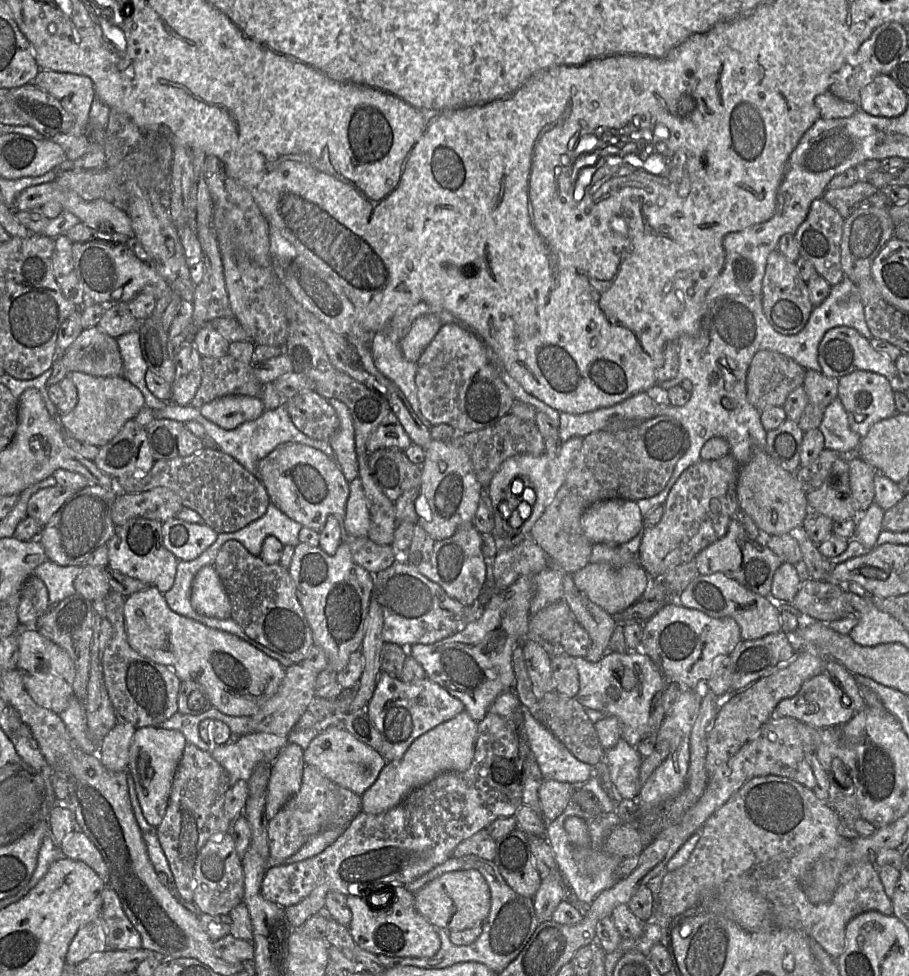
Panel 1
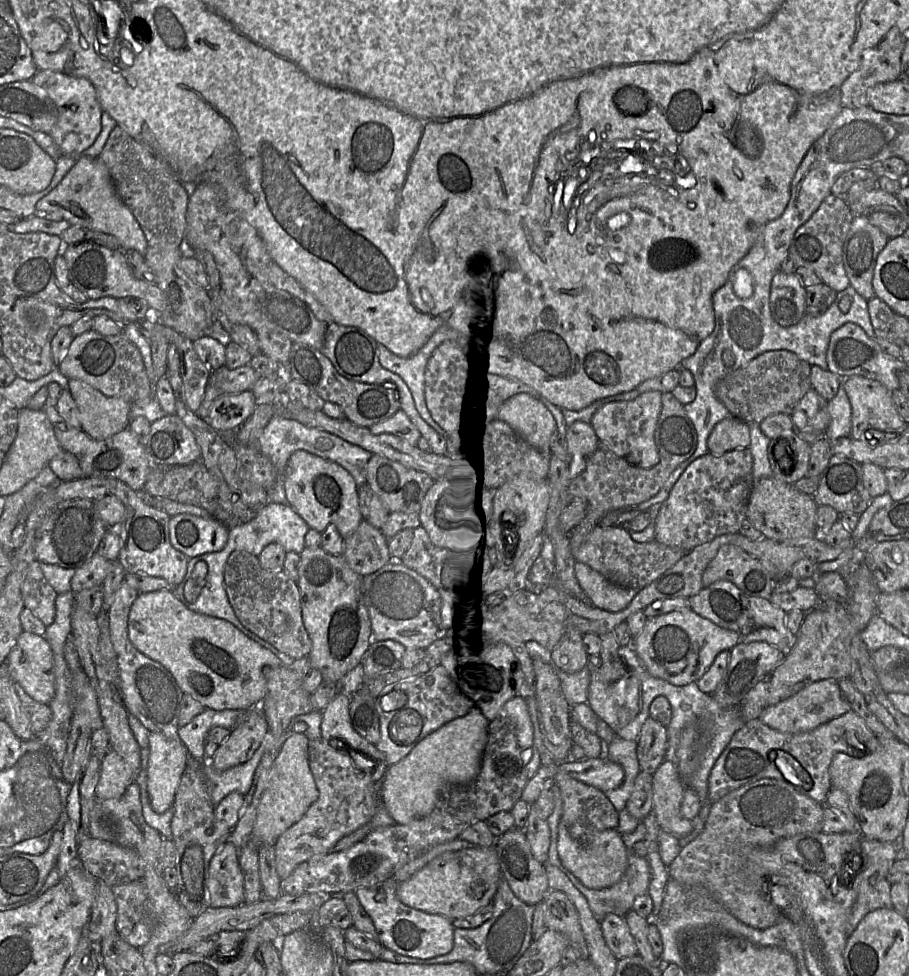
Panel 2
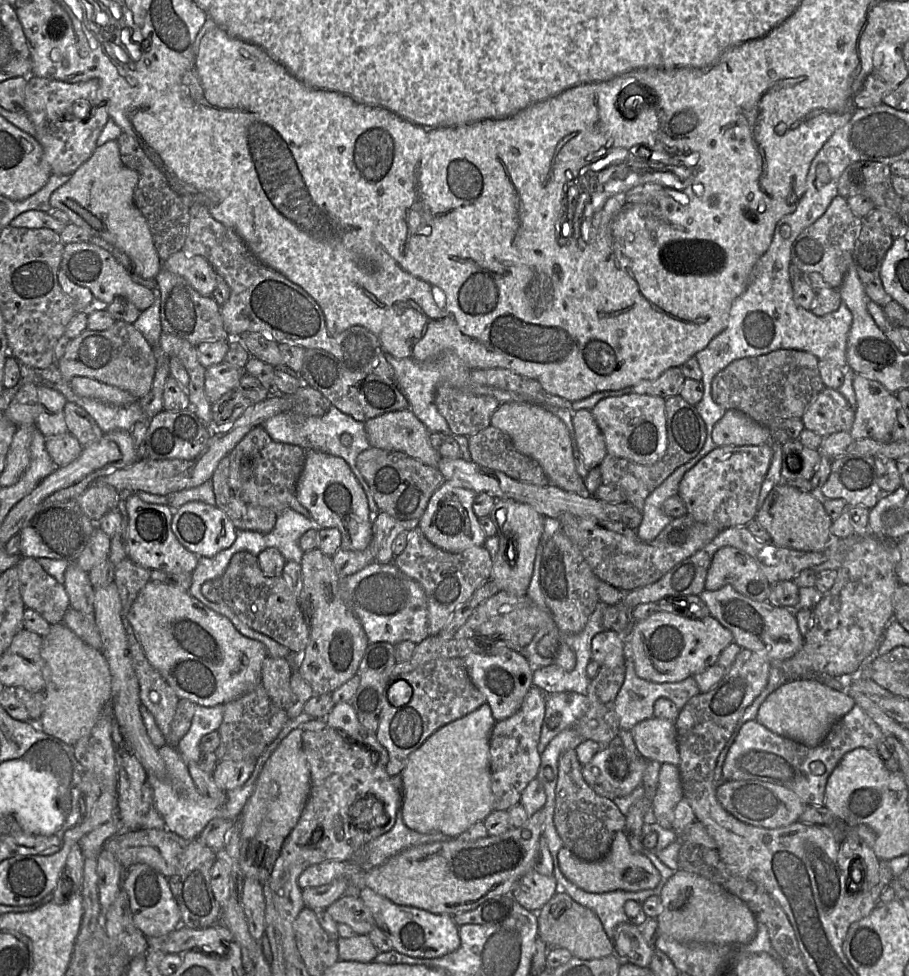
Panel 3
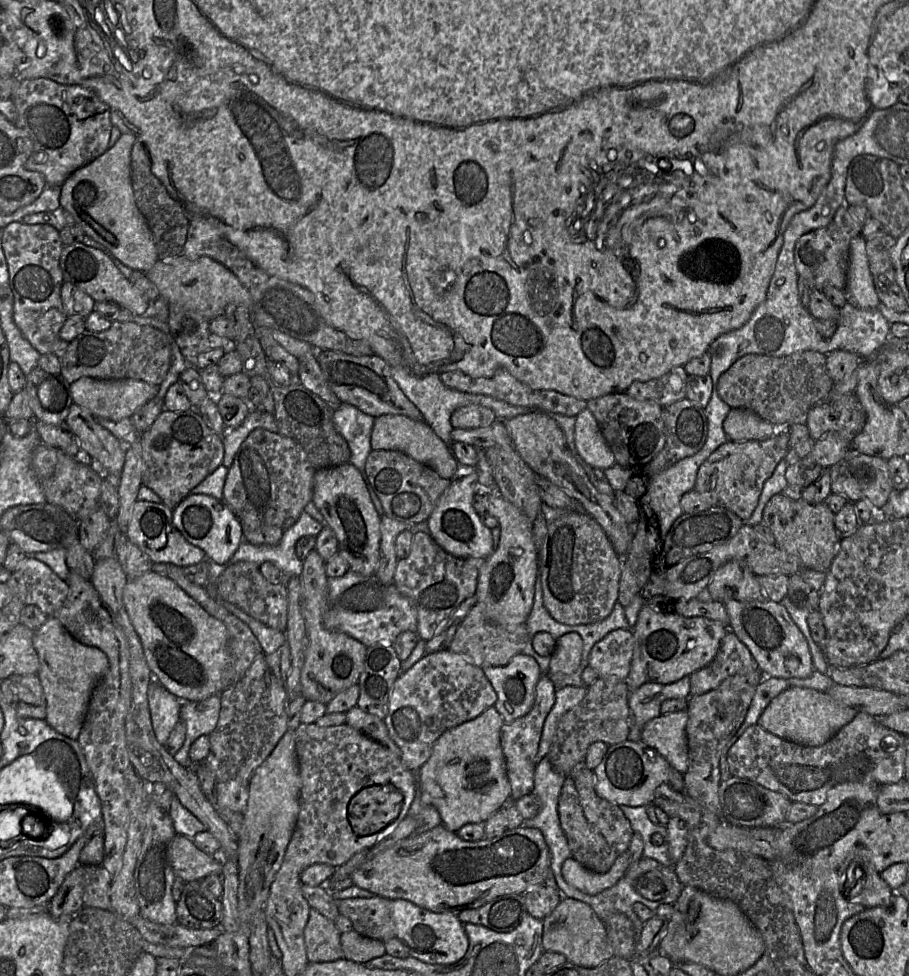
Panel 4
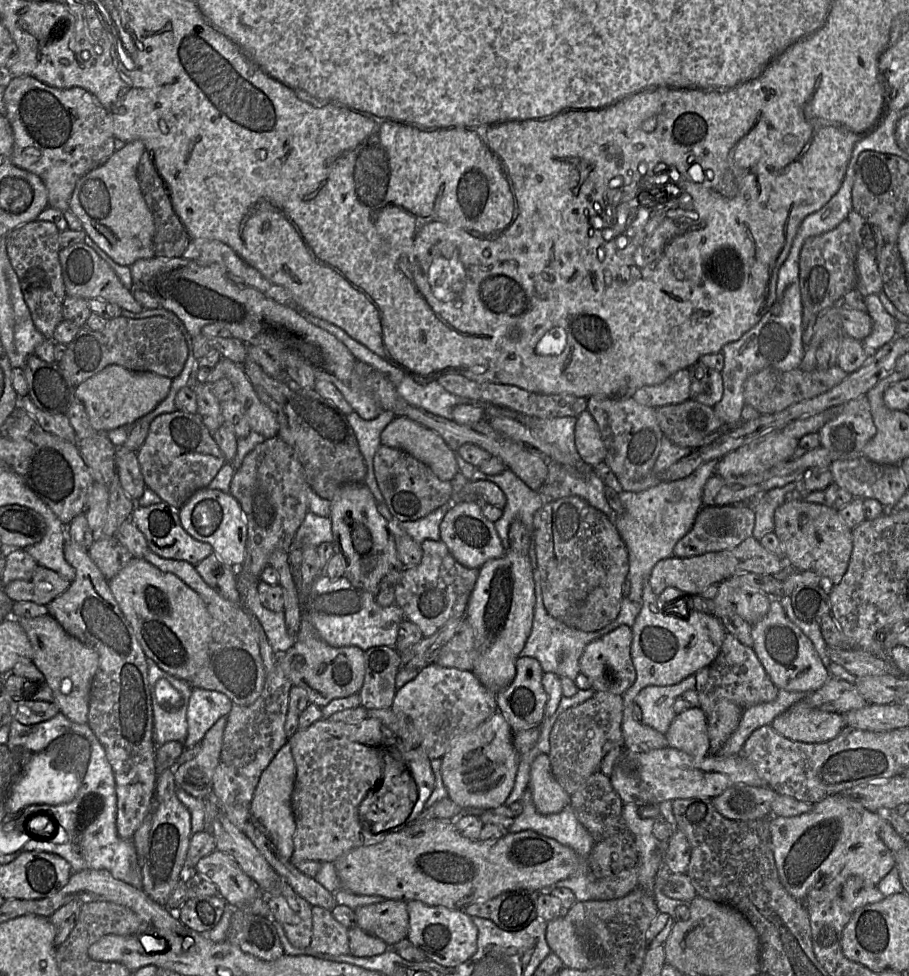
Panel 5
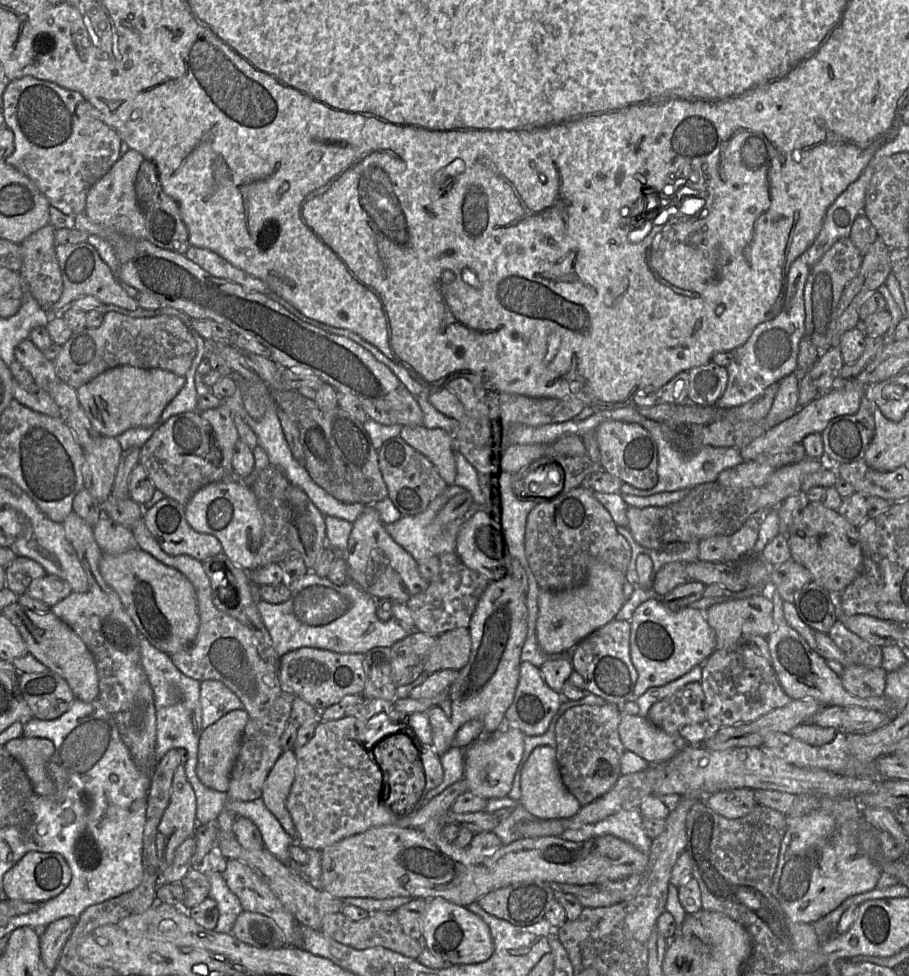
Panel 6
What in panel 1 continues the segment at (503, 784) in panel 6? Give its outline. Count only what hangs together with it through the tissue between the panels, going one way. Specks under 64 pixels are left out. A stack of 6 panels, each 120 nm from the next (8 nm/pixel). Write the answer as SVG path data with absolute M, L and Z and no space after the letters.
M464 710L453 719L443 722L421 735L400 759L386 763L374 784L361 796L362 811L370 814L386 812L400 804L412 790L430 782L437 775L443 772L465 772L470 767L474 757L477 733L478 722Z

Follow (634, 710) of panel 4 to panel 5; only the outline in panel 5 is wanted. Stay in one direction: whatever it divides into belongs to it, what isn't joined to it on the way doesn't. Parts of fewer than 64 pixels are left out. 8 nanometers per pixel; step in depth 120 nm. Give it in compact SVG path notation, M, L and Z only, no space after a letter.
M691 675L681 682L669 686L647 686L634 699L642 712L644 725L665 734L675 718L672 706L685 691L694 689L696 676Z

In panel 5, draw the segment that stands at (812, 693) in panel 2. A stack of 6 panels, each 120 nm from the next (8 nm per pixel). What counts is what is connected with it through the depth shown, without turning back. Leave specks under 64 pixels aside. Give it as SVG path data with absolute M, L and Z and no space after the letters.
M805 701L778 715L771 726L790 740L814 744L831 741L848 727L842 714L821 711Z

